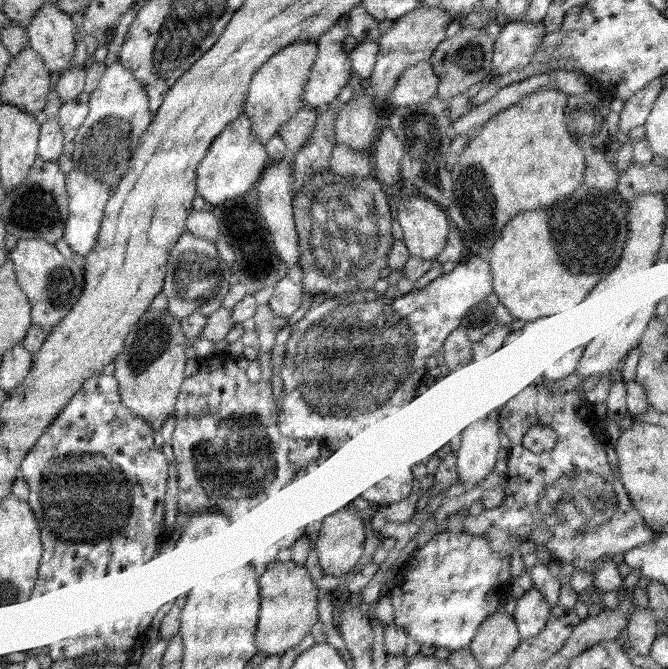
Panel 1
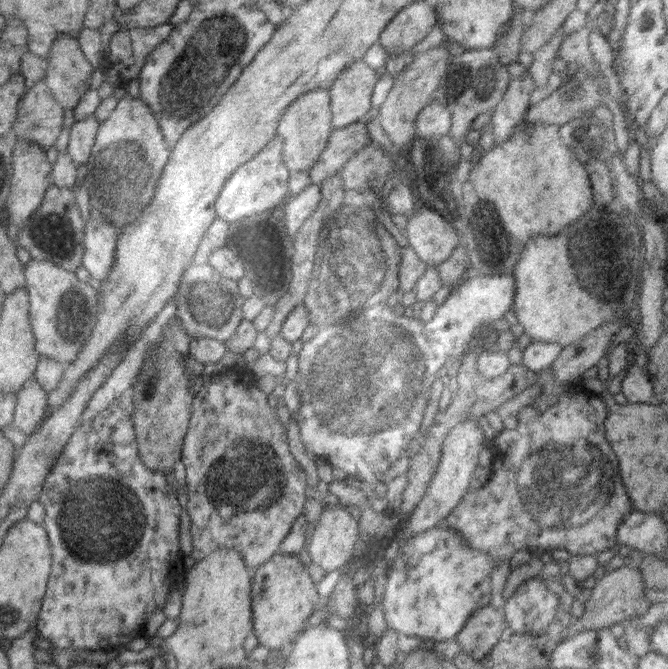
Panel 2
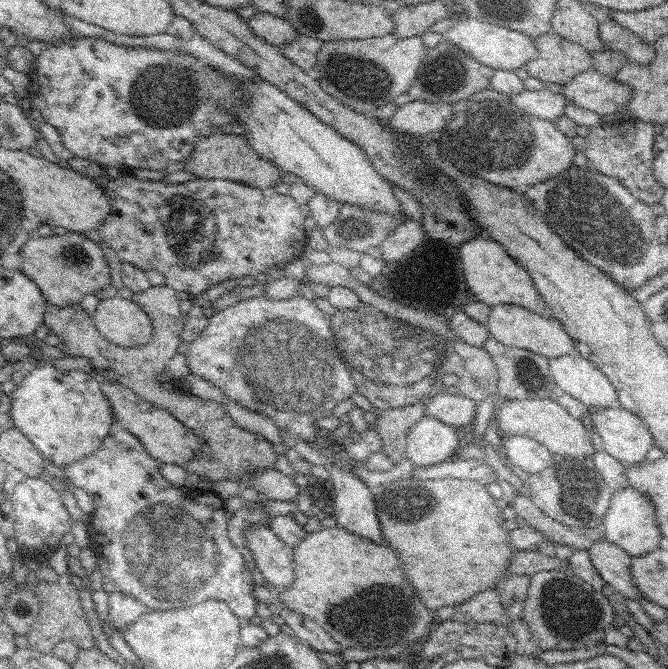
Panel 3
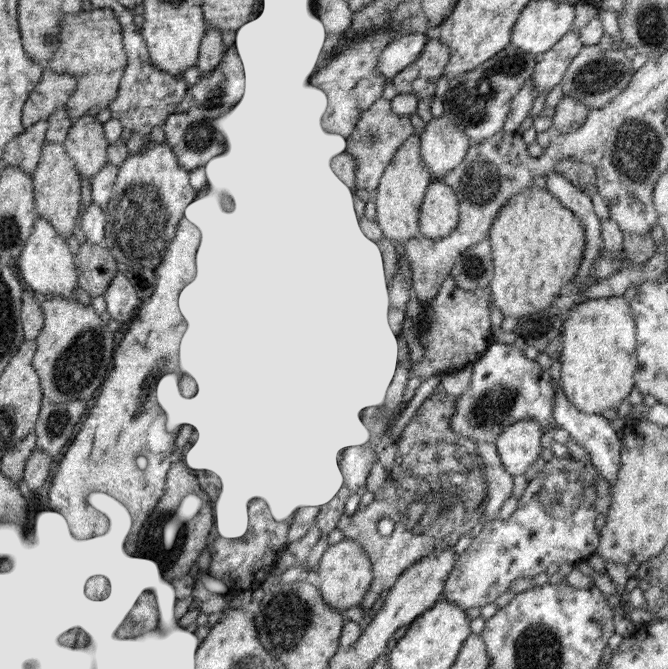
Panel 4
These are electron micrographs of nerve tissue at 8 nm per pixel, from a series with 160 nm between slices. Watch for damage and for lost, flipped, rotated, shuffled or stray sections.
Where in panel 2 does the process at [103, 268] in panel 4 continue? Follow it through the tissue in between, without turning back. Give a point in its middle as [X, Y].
[55, 233]

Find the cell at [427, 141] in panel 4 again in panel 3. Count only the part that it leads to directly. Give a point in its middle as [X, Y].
[531, 457]

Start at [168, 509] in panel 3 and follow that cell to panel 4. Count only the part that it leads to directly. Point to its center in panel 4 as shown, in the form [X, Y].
[554, 523]

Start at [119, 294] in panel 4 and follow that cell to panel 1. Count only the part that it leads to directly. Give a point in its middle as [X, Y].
[87, 198]

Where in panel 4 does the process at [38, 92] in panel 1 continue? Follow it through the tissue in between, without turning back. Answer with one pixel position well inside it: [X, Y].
[57, 184]

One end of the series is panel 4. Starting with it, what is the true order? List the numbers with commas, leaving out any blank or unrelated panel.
4, 3, 2, 1

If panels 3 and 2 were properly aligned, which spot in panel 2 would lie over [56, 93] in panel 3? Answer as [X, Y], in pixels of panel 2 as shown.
[115, 631]

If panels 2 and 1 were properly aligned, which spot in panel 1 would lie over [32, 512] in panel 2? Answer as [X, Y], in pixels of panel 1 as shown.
[22, 491]

